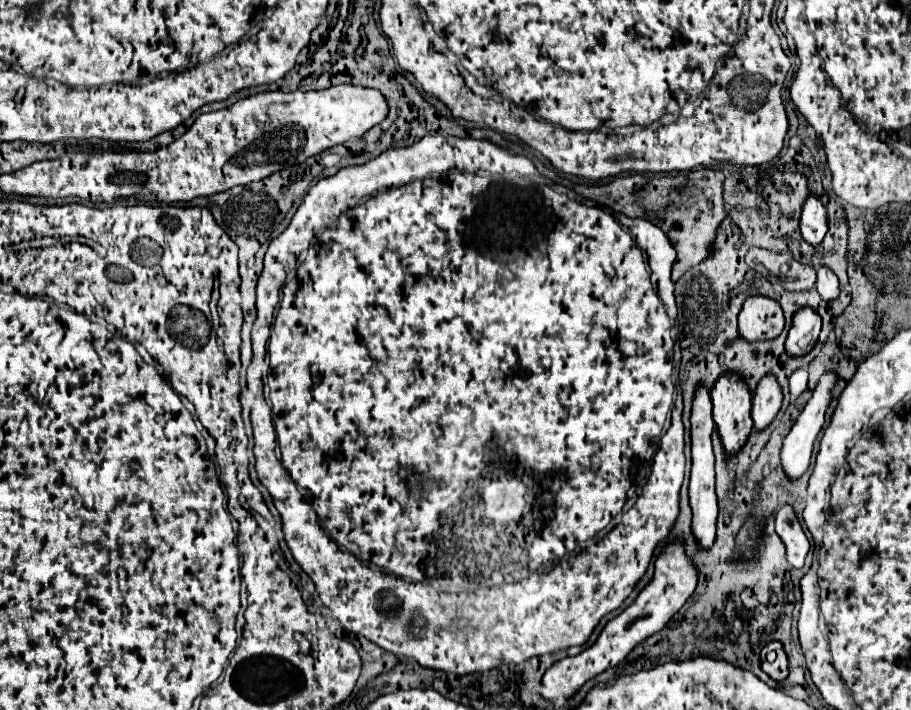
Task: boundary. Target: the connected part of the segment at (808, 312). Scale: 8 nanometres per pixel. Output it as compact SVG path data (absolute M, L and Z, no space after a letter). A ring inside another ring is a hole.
M809 306L799 308L793 316L793 326L785 342L789 344L789 352L793 352L793 356L807 354L817 342L819 330L821 330L821 316Z

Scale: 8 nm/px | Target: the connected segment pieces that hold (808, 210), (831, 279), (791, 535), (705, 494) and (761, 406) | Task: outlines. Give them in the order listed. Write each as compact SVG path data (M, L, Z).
M811 192L803 202L799 228L803 238L813 246L821 244L823 236L827 234L827 208L815 192Z
M821 266L817 270L817 284L815 286L825 302L835 300L839 296L839 280L837 280L837 276L833 276L833 270L827 266Z
M781 506L777 516L775 516L775 528L779 538L783 540L785 548L787 548L787 562L793 568L803 568L805 564L805 556L811 548L795 512L791 506Z
M699 384L693 394L693 410L691 410L691 454L693 454L693 466L691 466L691 482L689 482L689 498L693 508L693 534L699 540L701 548L711 548L715 542L715 522L717 522L717 496L715 496L715 456L711 446L711 432L715 428L713 414L711 414L711 396L709 388Z
M767 374L759 380L755 392L753 392L753 422L757 430L763 430L767 424L773 422L781 408L783 400L783 388L777 382L775 374Z

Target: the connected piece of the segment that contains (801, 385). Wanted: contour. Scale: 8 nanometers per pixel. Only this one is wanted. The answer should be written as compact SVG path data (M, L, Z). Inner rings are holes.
M799 368L799 370L795 370L795 372L789 376L791 396L797 398L805 388L807 388L807 370L805 370L805 368Z

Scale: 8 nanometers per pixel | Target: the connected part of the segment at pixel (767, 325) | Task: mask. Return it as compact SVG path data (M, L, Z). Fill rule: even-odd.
M749 296L739 312L739 332L745 340L771 340L781 334L785 326L779 302L767 296Z

